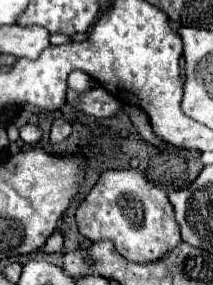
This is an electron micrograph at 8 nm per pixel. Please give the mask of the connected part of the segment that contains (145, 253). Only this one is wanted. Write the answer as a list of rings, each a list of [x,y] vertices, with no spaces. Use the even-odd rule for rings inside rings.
[[[137,169],[101,173],[91,193],[77,207],[77,227],[91,241],[111,241],[119,255],[135,263],[157,261],[181,243],[167,193],[149,183]]]

